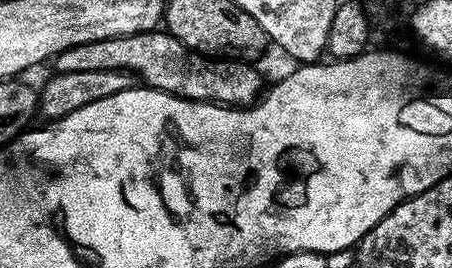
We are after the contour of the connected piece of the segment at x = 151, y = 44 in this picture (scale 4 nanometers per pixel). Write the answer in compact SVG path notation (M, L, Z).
M151 28L142 34L115 34L108 40L76 44L76 48L55 54L52 66L59 74L126 70L135 79L142 81L143 78L149 89L163 90L194 102L218 102L221 106L252 106L264 93L262 74L254 67L257 65L246 60L208 58L205 54L197 54L162 28Z

